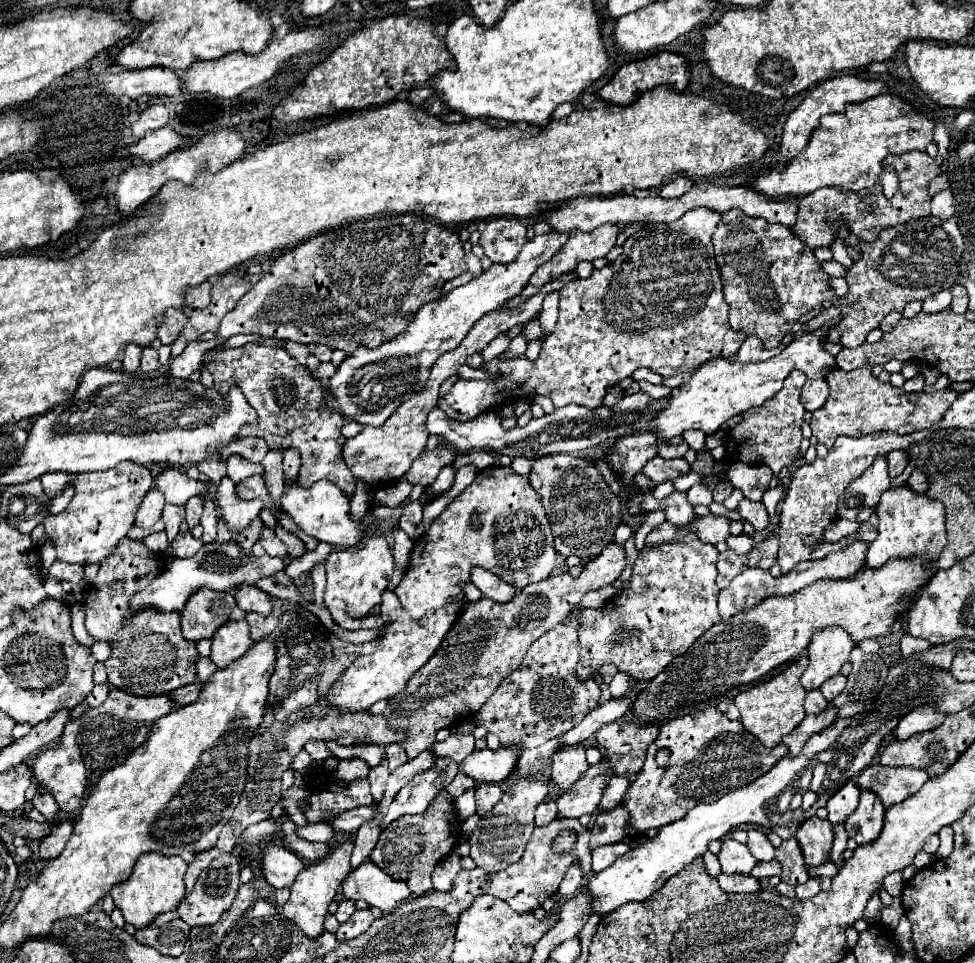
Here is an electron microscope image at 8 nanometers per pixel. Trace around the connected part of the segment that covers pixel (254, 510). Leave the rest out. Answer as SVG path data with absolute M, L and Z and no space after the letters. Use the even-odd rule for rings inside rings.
M224 476L218 484L218 492L216 492L216 498L218 498L218 508L222 512L222 518L228 522L228 526L234 530L234 532L240 532L244 530L250 520L254 520L262 508L262 500L238 500L238 496L234 494L234 482Z

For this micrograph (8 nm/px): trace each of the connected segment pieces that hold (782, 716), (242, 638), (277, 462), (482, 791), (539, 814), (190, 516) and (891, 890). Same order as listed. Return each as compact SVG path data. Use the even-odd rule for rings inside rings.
M802 654L784 672L776 674L768 682L762 682L762 684L758 684L758 686L754 686L754 688L750 688L746 692L740 692L734 698L734 704L740 710L740 722L766 748L778 746L778 742L782 742L782 738L786 734L790 734L800 724L800 720L806 716L806 712L804 712L806 690L800 684L800 676L806 670L806 666L808 666L808 658L806 658L806 654Z
M246 620L226 622L212 636L212 654L210 660L218 668L228 668L234 660L242 658L246 650L252 646L250 628Z
M269 450L261 462L261 465L265 471L263 478L265 480L272 503L277 512L281 511L279 499L284 492L284 474L282 460L282 450Z
M496 784L476 786L476 814L478 816L488 814L494 808L494 804L500 800L500 796L502 796L502 790Z
M554 800L542 802L542 804L536 808L536 826L546 826L546 824L550 824L552 820L556 820L556 802L554 802Z
M194 496L190 498L186 504L184 504L184 510L186 510L186 522L188 522L188 528L194 528L198 522L200 522L200 514L202 514L202 504L204 504L204 498L202 496Z
M894 872L894 874L890 874L890 876L886 876L886 878L884 878L882 890L886 890L892 898L900 896L902 888L904 888L904 878L902 878L902 874L900 874L900 872Z

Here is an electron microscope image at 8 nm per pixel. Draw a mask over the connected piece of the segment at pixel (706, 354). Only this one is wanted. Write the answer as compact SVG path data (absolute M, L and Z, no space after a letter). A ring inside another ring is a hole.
M694 208L690 212L686 212L678 222L672 222L672 224L654 224L654 226L646 226L644 230L636 232L634 236L630 236L626 240L626 244L622 246L624 252L620 258L616 258L616 262L610 262L608 266L604 266L602 270L594 270L590 278L582 280L578 278L574 284L566 284L566 288L560 290L560 316L558 316L558 322L556 322L556 328L554 332L542 342L542 350L540 350L540 356L536 362L530 362L526 356L520 356L520 358L514 358L514 360L502 360L502 358L494 358L490 362L484 362L482 366L486 366L492 374L500 374L504 380L500 382L488 382L488 380L458 380L452 390L442 396L438 400L438 408L442 408L446 412L448 418L452 420L460 420L460 422L466 422L466 420L474 420L476 416L480 416L482 412L488 412L492 408L498 408L498 406L504 406L504 404L510 404L510 400L522 400L526 398L530 392L536 392L536 394L544 394L552 400L552 404L556 408L562 408L562 406L568 406L568 404L580 404L580 406L586 406L586 408L598 408L602 406L602 398L604 394L608 392L608 388L616 386L622 378L628 378L636 368L650 368L652 372L660 374L660 376L676 376L676 374L684 374L684 372L694 372L698 366L702 366L704 362L712 360L714 356L722 356L722 358L732 358L742 342L746 340L746 336L742 336L742 332L736 332L730 328L728 324L728 304L724 300L724 292L722 292L722 278L720 278L720 270L718 270L718 262L716 262L716 256L714 256L714 246L712 246L712 234L720 222L720 212L716 210L710 210L710 208Z

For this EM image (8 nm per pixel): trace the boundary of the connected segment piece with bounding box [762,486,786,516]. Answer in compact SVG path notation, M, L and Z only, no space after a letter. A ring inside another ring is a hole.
M778 486L778 488L770 488L770 490L766 492L766 496L764 496L762 504L766 506L766 510L768 510L768 514L770 514L770 516L774 516L774 514L776 514L776 506L778 506L780 498L784 498L784 494L786 494L786 490L784 490L782 486Z

